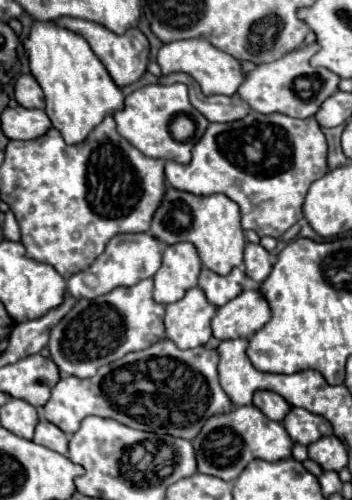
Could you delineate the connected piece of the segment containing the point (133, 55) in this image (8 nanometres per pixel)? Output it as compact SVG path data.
M60 18L60 20L56 20L56 24L62 26L62 28L68 28L70 32L80 34L90 44L92 52L106 66L106 70L110 72L110 76L116 82L116 86L120 86L120 88L130 86L130 84L138 82L144 76L146 66L148 66L150 44L148 44L148 38L140 32L140 28L128 28L126 32L116 34L116 32L96 24L96 22L88 22L88 20L80 20L80 18Z

